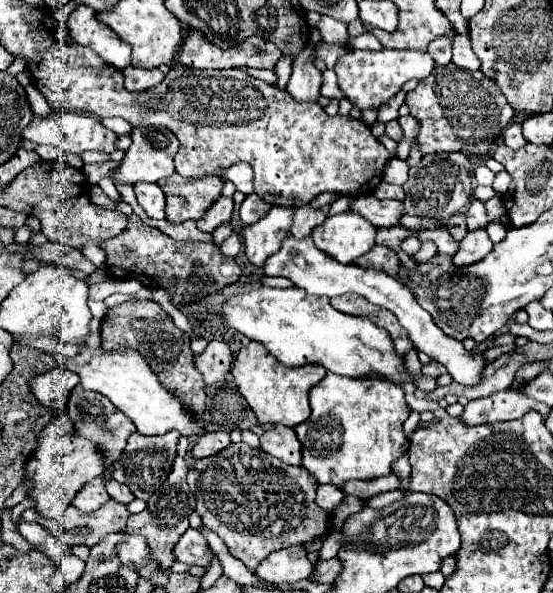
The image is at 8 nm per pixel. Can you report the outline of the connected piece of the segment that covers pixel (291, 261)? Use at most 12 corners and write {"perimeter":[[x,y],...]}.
{"perimeter":[[312,238],[282,242],[262,266],[316,296],[356,292],[388,308],[416,350],[466,386],[480,352],[446,336],[392,276],[338,264]]}

